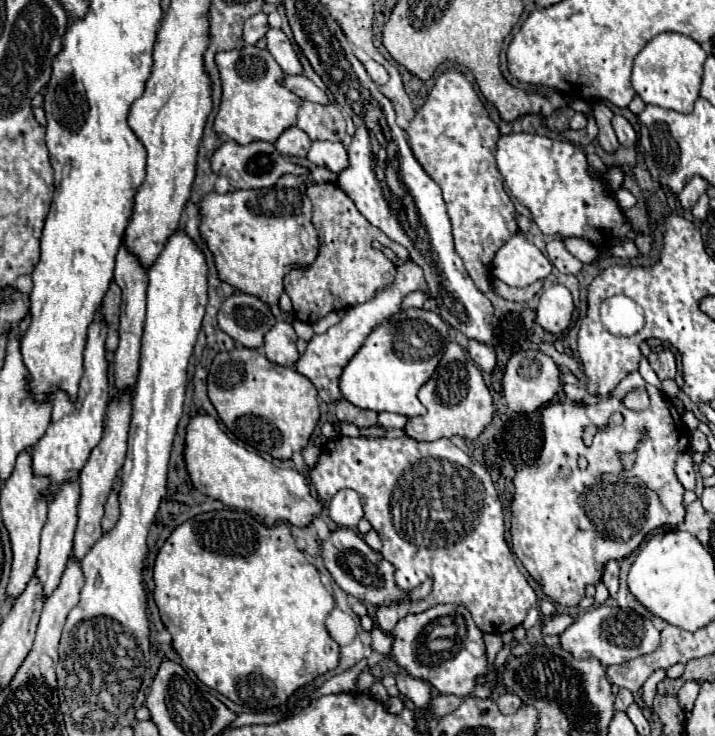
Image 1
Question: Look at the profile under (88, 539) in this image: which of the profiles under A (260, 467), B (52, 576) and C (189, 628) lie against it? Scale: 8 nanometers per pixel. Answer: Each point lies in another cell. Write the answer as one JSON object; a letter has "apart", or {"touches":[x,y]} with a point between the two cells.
{"A":"apart","B":{"touches":[76,516]},"C":"apart"}

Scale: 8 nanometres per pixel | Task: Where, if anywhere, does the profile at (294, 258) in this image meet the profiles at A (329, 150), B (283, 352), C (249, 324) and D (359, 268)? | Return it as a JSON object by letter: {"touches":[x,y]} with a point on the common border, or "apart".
{"A":{"touches":[326,168]},"B":{"touches":[285,321]},"C":{"touches":[263,301]},"D":{"touches":[312,226]}}

